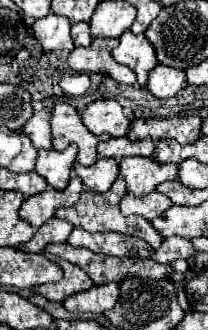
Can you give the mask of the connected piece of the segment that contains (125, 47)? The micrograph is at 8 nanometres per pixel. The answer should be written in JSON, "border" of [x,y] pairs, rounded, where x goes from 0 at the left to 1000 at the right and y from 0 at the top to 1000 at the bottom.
{"border":[[[625,91],[577,109],[577,133],[538,152],[538,170],[567,182],[567,194],[606,194],[654,218],[673,261],[702,261],[712,218],[760,194],[740,139],[702,121],[702,109],[635,103]]]}

